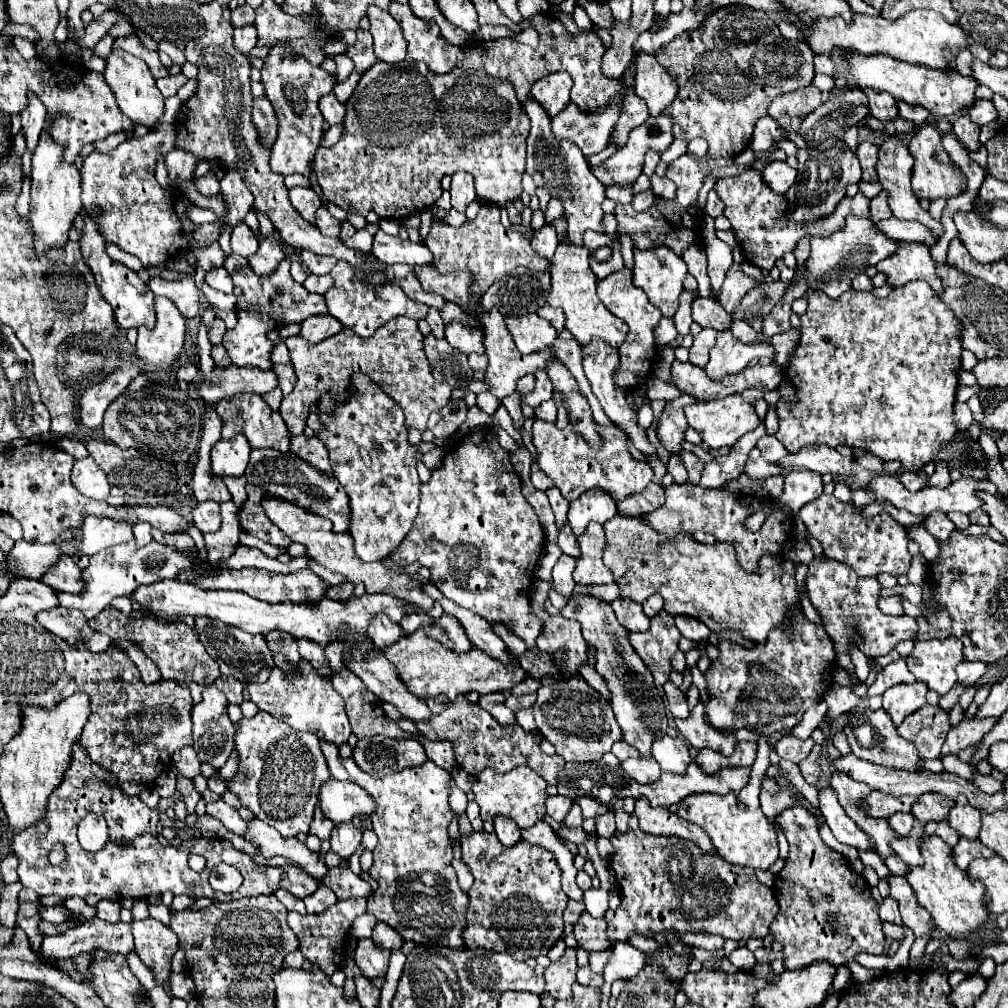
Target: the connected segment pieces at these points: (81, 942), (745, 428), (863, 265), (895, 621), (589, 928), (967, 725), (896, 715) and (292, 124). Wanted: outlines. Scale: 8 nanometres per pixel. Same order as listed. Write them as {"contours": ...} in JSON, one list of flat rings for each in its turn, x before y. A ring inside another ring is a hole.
{"contours":[[[97,917,85,921,83,925,61,933,61,935,51,935,45,937,41,945,41,953,45,957,55,957,55,959,69,959,79,953,91,953,95,945,101,945,101,949,109,949,113,953,129,955,135,945,133,945,133,935,129,923,105,923,99,921]],[[729,395,723,399,713,399,713,401,699,401,693,405,685,407,685,417,687,423,701,435,703,443,711,449,721,449,721,447,731,447,735,445,735,441,749,433,751,429,755,429,759,425,759,417,755,413,755,409,743,401,741,395]],[[847,217,841,231,835,231,827,237,811,235,811,255,805,261,807,287,813,291,823,291,831,299,837,299,851,289,851,281,855,275,865,273,869,265,877,265,891,253,895,253,895,241,887,239,881,231,877,231,871,219]],[[815,557,809,563,809,575,807,575,807,597,811,605,817,609,823,627,829,635,829,639,835,645,837,655,849,655,849,645,855,645,861,649,865,657,879,657,895,649,899,641,913,639,917,635,917,621,913,617,889,617,881,613,877,607,881,593,881,585,877,577,857,577,849,565,833,561,829,557],[849,611,849,613,847,613],[849,615,849,623,845,617]],[[583,911,581,919,575,923,575,937,579,941,579,947,589,953,603,951,609,947,605,935,605,921,591,917,587,911]],[[987,717,985,721,977,721,977,719,963,719,957,727,953,727,947,735,947,741,943,745,943,751,939,755,939,759,947,757,947,755,959,755,959,751,971,747,973,743,981,741,981,737,997,723,995,717]],[[905,683,905,685,893,685,883,693,883,709,891,715,891,721,895,727,901,725,901,721,921,709,925,705,927,695,925,683]],[[275,45,269,49,265,65,261,69,261,83,265,85,265,97,271,101,277,121,279,137,271,149,271,167,273,173,291,175,299,173,309,179,315,151,321,145,323,137,323,115,319,113,319,99,333,89,333,77,319,67,311,65,305,57,299,57,289,45]]]}

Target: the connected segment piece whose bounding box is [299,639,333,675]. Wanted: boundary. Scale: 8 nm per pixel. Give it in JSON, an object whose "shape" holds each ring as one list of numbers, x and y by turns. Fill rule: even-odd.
{"shape":[[301,639,299,641,299,653,301,657,305,657,321,675,333,675,333,669,329,667,327,663,327,657,325,657,325,647,309,641,309,639]]}

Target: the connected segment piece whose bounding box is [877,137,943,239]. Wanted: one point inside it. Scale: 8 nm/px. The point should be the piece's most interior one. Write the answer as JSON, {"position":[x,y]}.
{"position":[896,162]}

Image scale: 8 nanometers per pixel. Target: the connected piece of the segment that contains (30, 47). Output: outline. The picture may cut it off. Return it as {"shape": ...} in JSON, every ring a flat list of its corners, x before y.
{"shape":[[15,37,13,39,13,45,23,55,23,59,33,59,35,57,35,45,31,41,27,41,23,37]]}

